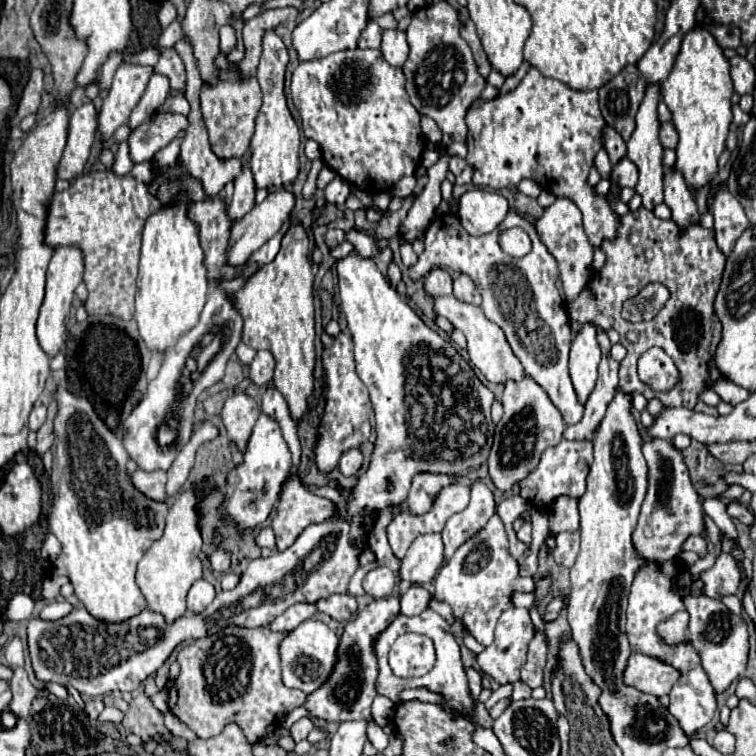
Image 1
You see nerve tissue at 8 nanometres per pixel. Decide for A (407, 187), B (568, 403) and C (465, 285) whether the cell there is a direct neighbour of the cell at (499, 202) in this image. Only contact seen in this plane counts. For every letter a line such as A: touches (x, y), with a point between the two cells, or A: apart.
A: apart
B: touches (479, 235)
C: apart

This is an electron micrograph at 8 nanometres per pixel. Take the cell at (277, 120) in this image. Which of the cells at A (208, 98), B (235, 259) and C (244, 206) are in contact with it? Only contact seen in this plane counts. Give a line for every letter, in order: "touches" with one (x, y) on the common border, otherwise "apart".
A: touches (255, 117)
B: touches (279, 187)
C: touches (251, 174)

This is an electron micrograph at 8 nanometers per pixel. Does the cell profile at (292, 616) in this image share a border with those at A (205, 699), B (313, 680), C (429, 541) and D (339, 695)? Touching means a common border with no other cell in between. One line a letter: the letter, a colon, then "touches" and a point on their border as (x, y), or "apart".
A: touches (276, 630)
B: touches (301, 623)
C: apart
D: apart

